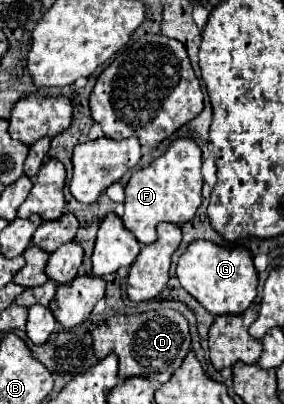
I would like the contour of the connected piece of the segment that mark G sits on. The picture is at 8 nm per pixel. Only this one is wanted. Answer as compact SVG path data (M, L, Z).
M207 240L191 242L177 262L181 286L213 316L243 314L257 296L257 272L245 248L225 248Z

